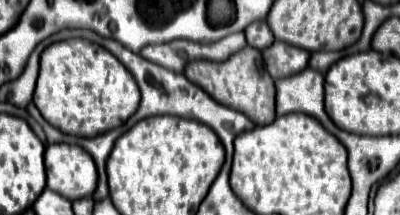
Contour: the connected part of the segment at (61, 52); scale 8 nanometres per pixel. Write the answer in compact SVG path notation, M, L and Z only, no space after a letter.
M72 38L50 44L40 56L40 76L34 104L54 128L74 136L98 136L122 126L140 104L140 90L132 74L102 46Z

